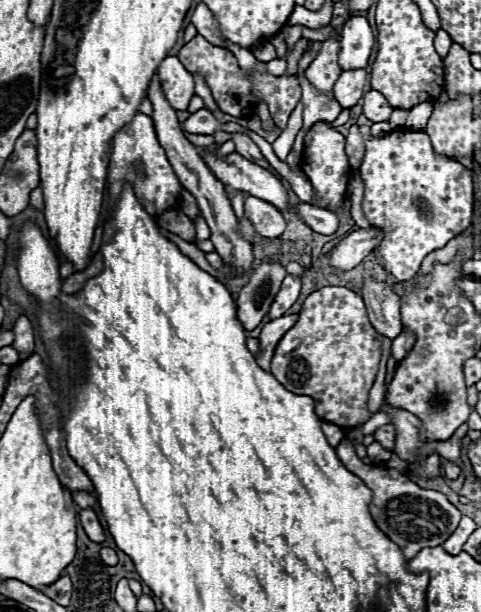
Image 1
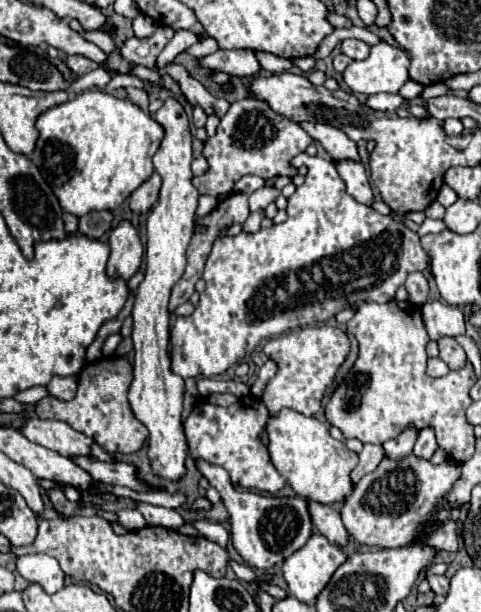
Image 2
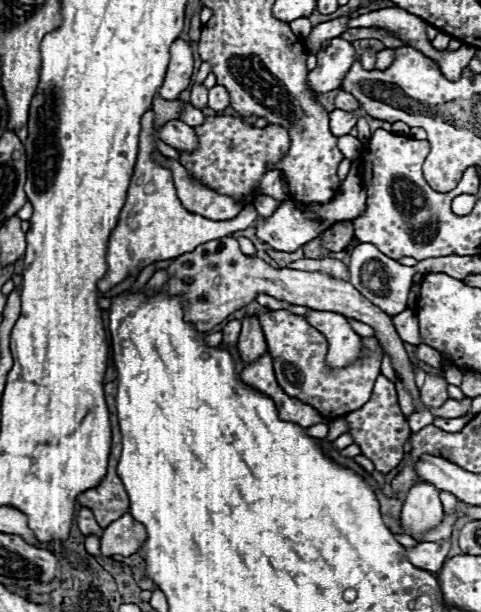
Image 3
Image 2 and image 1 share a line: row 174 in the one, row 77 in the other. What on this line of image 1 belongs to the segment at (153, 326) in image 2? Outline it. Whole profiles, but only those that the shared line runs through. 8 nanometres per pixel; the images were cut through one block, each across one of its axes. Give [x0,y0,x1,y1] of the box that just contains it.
[160,56,194,110]

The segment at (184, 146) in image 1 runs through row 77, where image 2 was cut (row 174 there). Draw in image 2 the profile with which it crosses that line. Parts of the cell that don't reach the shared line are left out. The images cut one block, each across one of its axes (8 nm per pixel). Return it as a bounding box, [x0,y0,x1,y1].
[130,172,160,214]

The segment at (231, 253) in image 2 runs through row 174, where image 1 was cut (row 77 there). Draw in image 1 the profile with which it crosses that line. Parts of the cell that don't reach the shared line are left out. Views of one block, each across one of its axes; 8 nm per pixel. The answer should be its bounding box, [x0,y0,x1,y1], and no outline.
[306,26,342,98]

